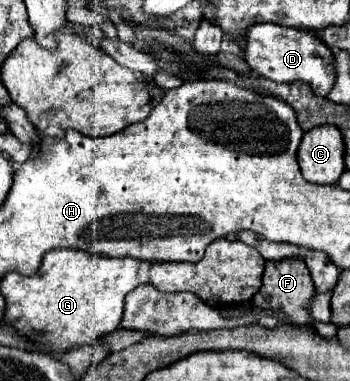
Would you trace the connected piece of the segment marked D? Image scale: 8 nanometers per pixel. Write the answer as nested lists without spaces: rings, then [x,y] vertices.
[[[272,22],[256,24],[248,28],[244,34],[242,56],[254,74],[274,82],[304,80],[312,84],[312,88],[316,90],[316,96],[326,96],[334,84],[332,50],[310,30],[298,30],[290,26],[272,24]]]

